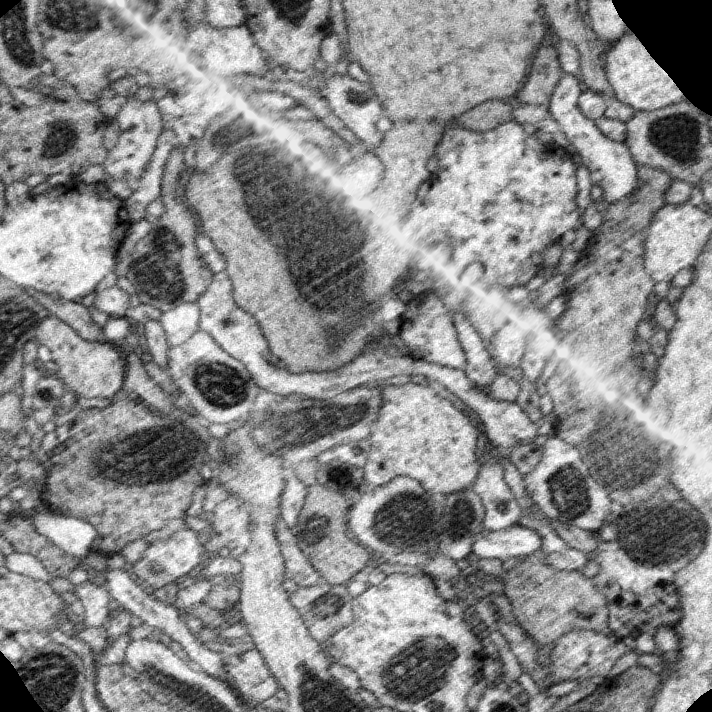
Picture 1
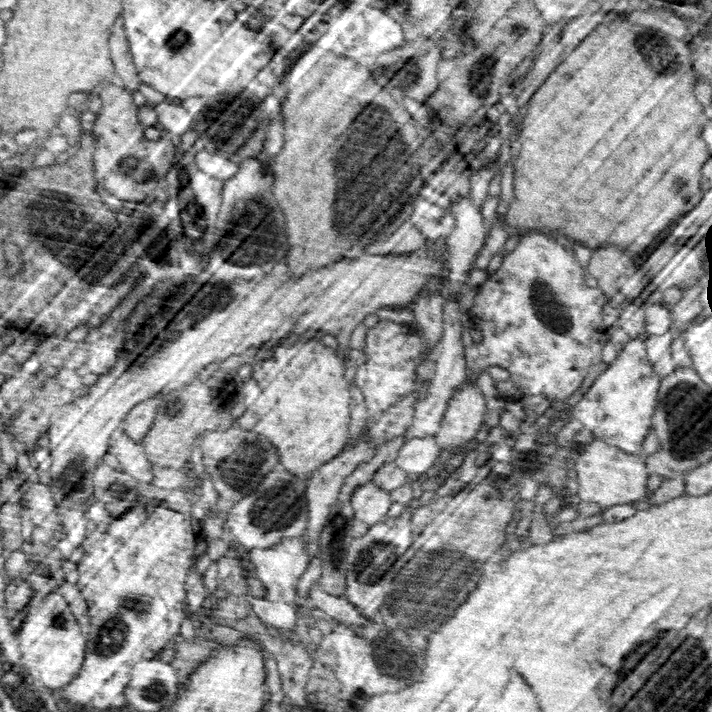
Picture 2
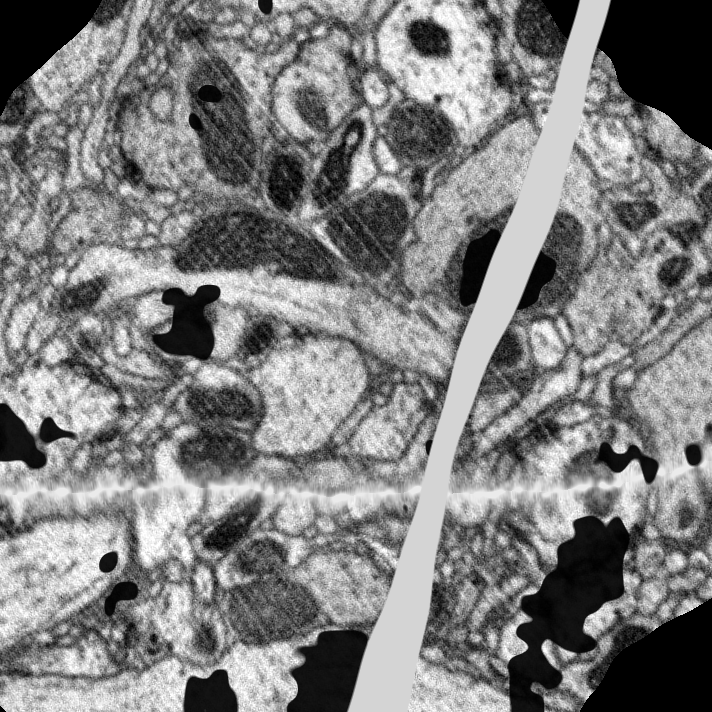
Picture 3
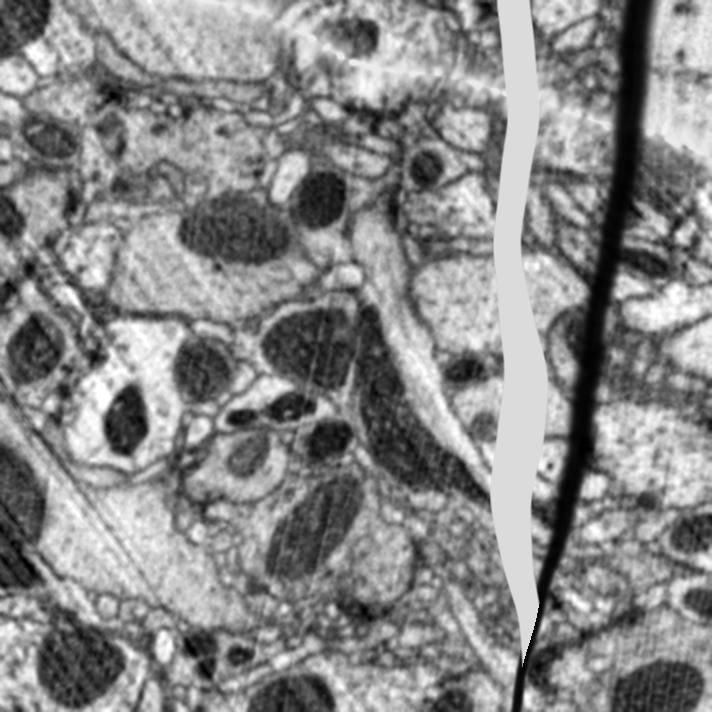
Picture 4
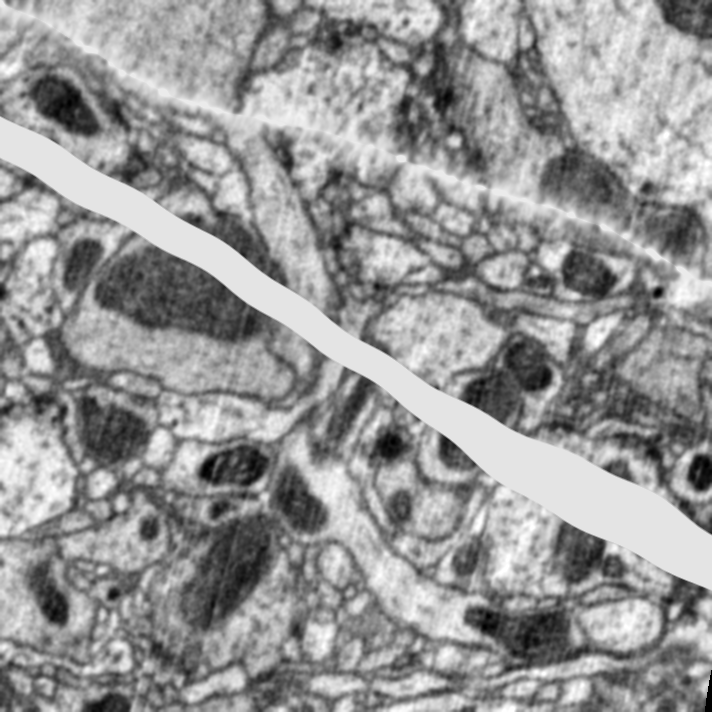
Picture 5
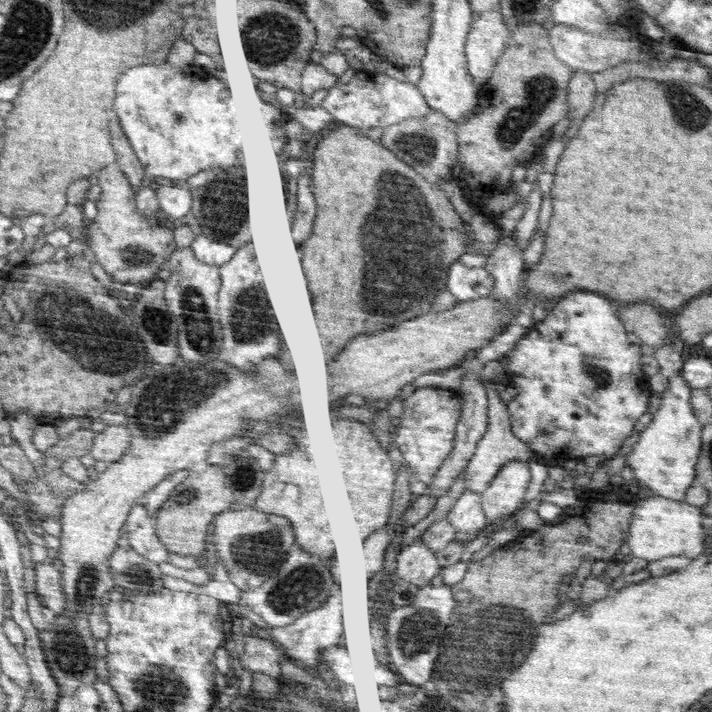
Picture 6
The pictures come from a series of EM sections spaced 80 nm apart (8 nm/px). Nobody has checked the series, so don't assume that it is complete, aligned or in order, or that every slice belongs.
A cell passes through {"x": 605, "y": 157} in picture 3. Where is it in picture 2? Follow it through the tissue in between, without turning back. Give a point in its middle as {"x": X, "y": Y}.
{"x": 351, "y": 29}

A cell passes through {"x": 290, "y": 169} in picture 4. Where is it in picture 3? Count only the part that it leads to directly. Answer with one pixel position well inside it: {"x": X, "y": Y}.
{"x": 548, "y": 348}

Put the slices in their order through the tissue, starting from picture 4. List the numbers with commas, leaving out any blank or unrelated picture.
4, 3, 2, 6, 5, 1

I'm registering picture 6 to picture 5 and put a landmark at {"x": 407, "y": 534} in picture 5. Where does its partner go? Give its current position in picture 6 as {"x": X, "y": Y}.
{"x": 154, "y": 512}

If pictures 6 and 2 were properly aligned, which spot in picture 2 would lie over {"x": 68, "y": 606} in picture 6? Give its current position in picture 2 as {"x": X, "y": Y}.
{"x": 46, "y": 517}

